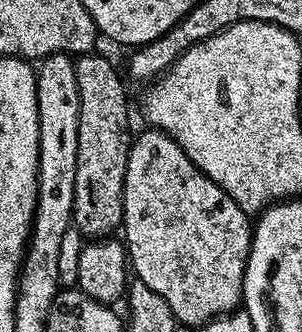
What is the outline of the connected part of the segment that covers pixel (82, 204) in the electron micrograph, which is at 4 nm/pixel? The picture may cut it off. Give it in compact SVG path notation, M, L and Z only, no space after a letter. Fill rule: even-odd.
M94 50L91 52L86 52L84 54L78 55L75 60L75 78L79 81L79 154L78 154L78 161L76 163L76 175L75 175L75 190L74 190L74 208L73 208L73 217L72 217L72 227L78 228L81 231L82 237L85 238L105 238L108 237L110 234L116 233L113 232L122 227L123 221L125 219L125 211L123 210L123 194L125 193L125 175L127 174L127 158L129 157L129 145L131 143L131 132L129 136L129 96L125 93L125 84L126 81L123 79L121 81L121 76L117 73L117 68L115 65L112 64L111 61L108 60L105 56L100 56L100 51Z

